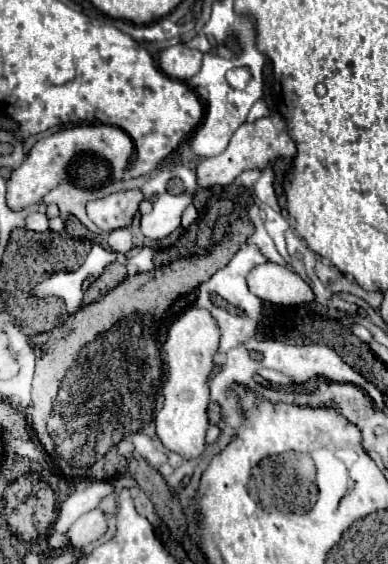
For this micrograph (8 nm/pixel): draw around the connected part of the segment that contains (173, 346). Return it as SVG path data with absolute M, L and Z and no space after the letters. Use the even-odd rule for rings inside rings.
M193 304L173 318L167 336L169 340L165 340L163 344L163 352L167 354L167 376L163 382L165 404L155 416L157 436L167 450L177 452L185 460L195 460L205 450L205 432L209 428L207 378L213 370L213 354L219 348L221 328L207 310Z

